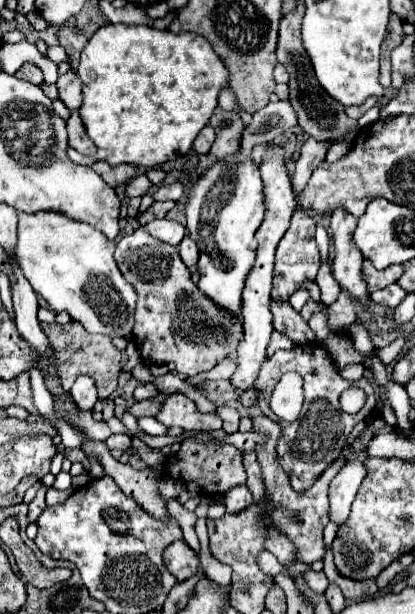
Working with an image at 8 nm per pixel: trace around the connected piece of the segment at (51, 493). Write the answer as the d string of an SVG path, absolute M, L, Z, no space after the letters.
M71 486L66 491L57 491L57 489L49 489L47 491L47 497L45 497L45 501L47 501L47 505L57 505L57 503L61 503L61 501L65 501L70 495L72 495L78 487Z

